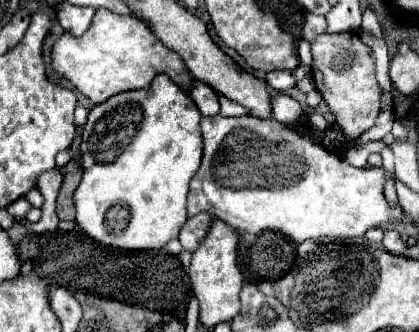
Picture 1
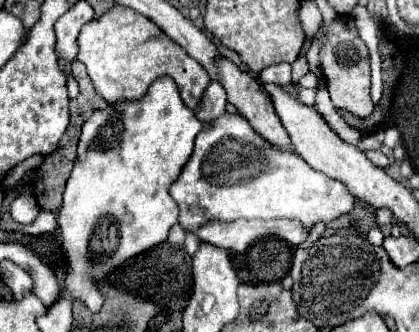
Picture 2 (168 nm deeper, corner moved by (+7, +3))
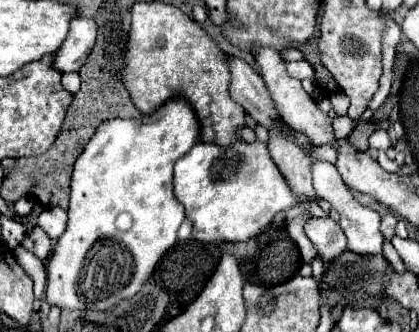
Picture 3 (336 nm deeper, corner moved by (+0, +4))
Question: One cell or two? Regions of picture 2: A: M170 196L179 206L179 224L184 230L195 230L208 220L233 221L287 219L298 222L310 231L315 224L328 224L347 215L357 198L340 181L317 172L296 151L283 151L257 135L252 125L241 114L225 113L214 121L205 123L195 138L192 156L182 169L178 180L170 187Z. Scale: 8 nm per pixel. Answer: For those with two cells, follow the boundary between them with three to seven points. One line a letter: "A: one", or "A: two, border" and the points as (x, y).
A: one

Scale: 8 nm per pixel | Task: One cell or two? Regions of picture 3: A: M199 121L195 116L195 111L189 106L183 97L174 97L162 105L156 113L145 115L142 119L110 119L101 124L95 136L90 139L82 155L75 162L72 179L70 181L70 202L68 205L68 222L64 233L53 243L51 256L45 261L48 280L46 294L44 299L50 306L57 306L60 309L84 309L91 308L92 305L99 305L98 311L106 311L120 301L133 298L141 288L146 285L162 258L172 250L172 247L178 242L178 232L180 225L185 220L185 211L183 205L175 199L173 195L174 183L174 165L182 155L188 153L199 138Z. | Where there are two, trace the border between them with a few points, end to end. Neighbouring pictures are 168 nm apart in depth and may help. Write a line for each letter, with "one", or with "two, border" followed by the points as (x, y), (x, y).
A: one

